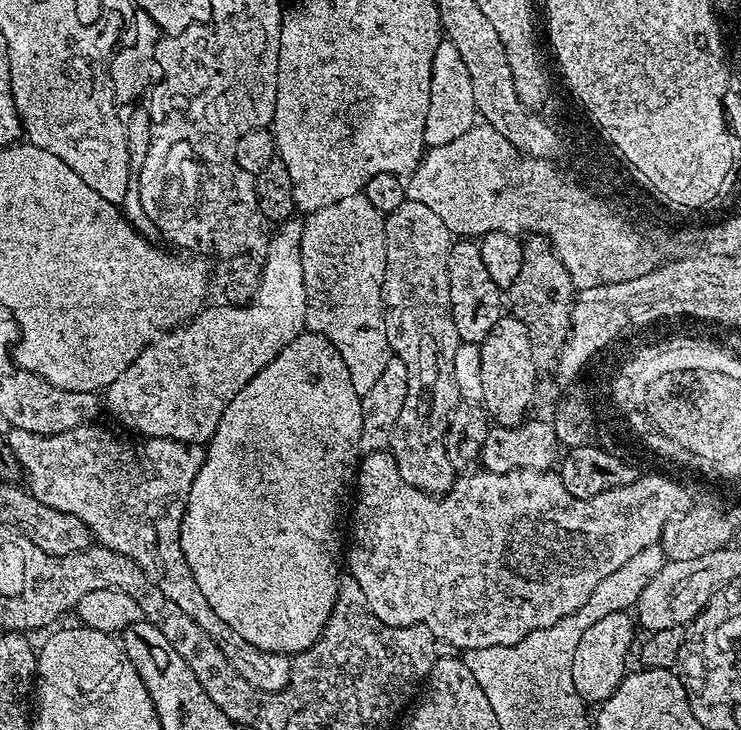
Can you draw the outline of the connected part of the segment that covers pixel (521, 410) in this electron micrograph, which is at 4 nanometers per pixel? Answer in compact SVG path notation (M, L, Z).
M511 314L501 316L496 331L480 345L480 353L482 354L482 408L485 408L493 416L493 421L502 427L513 428L523 424L529 415L528 407L536 396L536 359L538 359L526 326L518 322L516 316Z

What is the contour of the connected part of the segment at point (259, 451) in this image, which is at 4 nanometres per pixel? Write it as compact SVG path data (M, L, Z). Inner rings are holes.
M309 330L300 333L298 338L294 338L294 342L290 342L290 346L286 346L278 354L278 358L274 358L274 362L270 362L258 374L254 374L254 378L250 378L250 382L246 382L246 386L242 390L238 390L238 394L234 398L234 402L230 402L230 406L226 406L226 410L222 414L222 418L218 422L218 430L214 430L212 439L208 441L204 448L204 461L198 470L198 474L194 478L194 482L190 486L190 494L184 499L184 513L180 521L180 549L186 558L186 566L190 566L190 574L194 578L194 582L198 582L198 590L202 590L202 598L204 604L210 610L214 610L214 614L218 614L220 621L233 633L236 632L248 644L253 644L260 651L260 654L267 653L285 653L295 654L297 652L305 652L312 643L320 637L322 630L326 626L326 622L332 617L332 607L336 601L336 595L342 583L342 575L340 576L340 568L342 572L342 564L336 559L341 559L342 553L346 548L346 517L350 512L350 489L354 484L354 473L358 468L358 457L360 451L360 435L362 434L362 406L360 405L360 397L354 390L354 382L350 382L350 370L346 370L346 362L342 362L342 354L338 354L338 350L324 336L320 336Z

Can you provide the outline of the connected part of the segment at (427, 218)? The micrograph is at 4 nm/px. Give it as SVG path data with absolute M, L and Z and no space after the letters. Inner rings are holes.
M415 198L405 199L398 210L383 217L385 226L386 268L384 276L384 329L391 355L408 367L406 406L398 414L390 455L398 466L398 474L410 486L425 494L443 494L451 490L458 479L458 471L448 457L444 435L448 432L448 419L456 407L461 407L458 382L454 380L454 354L461 344L458 330L454 330L454 318L450 310L450 274L448 259L454 243L452 233L446 230L442 218L428 206L422 206Z

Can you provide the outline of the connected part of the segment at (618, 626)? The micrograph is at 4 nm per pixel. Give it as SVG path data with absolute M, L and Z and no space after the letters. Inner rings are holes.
M623 612L608 614L583 632L574 650L571 677L574 690L586 704L596 706L604 702L618 688L628 672L626 662L632 648L636 624L633 617Z

